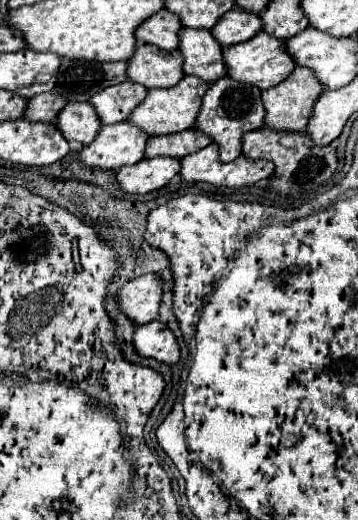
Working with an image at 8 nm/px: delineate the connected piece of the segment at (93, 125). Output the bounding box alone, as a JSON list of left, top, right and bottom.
[57,103,99,145]

